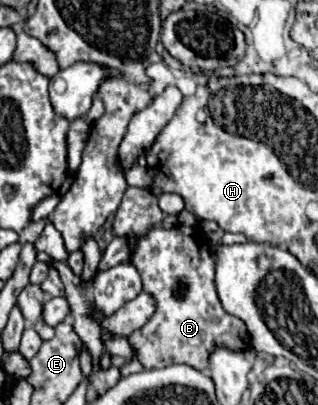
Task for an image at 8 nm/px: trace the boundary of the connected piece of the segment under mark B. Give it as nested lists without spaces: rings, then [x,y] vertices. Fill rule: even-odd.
[[[184,225],[170,231],[154,227],[134,249],[132,263],[142,277],[144,291],[148,291],[158,303],[156,315],[128,337],[146,369],[186,363],[206,373],[208,357],[216,347],[230,351],[244,351],[250,347],[246,325],[238,317],[224,313],[220,305],[214,285],[216,261],[202,231],[192,231],[192,227]]]

